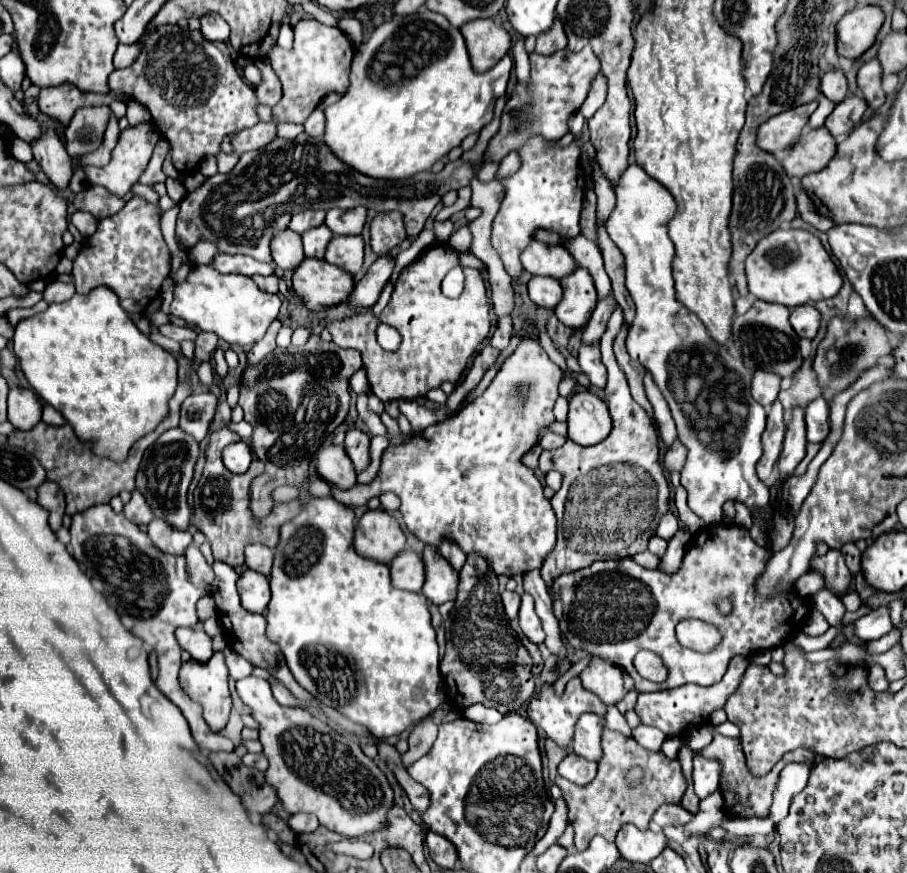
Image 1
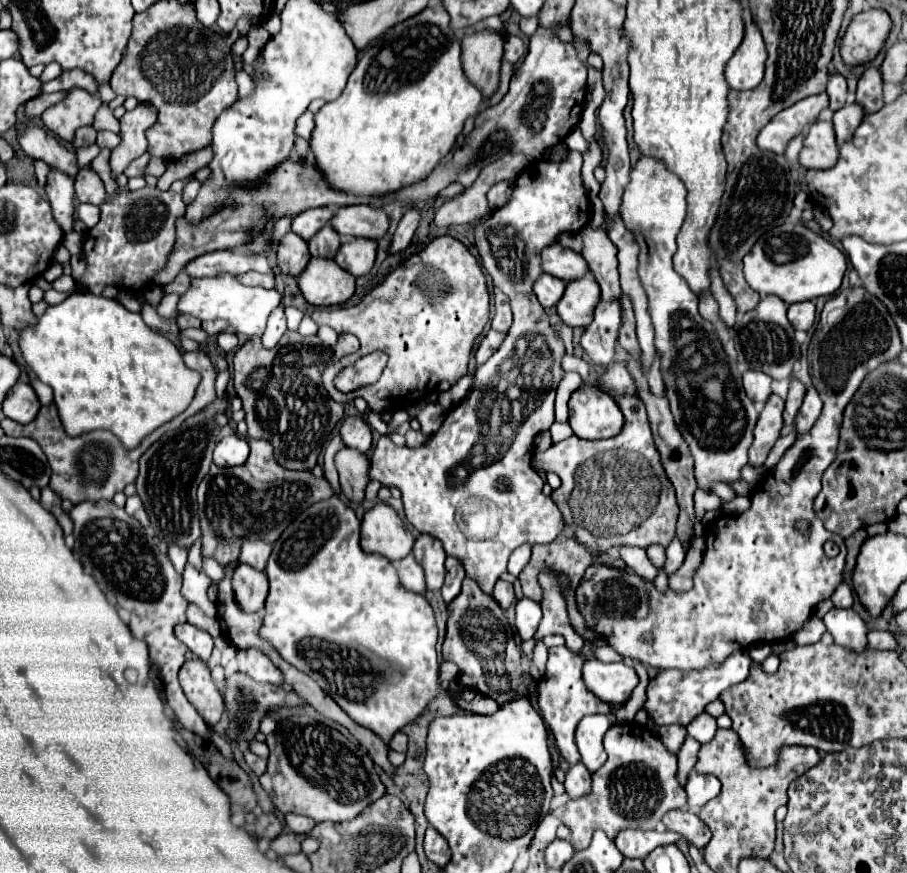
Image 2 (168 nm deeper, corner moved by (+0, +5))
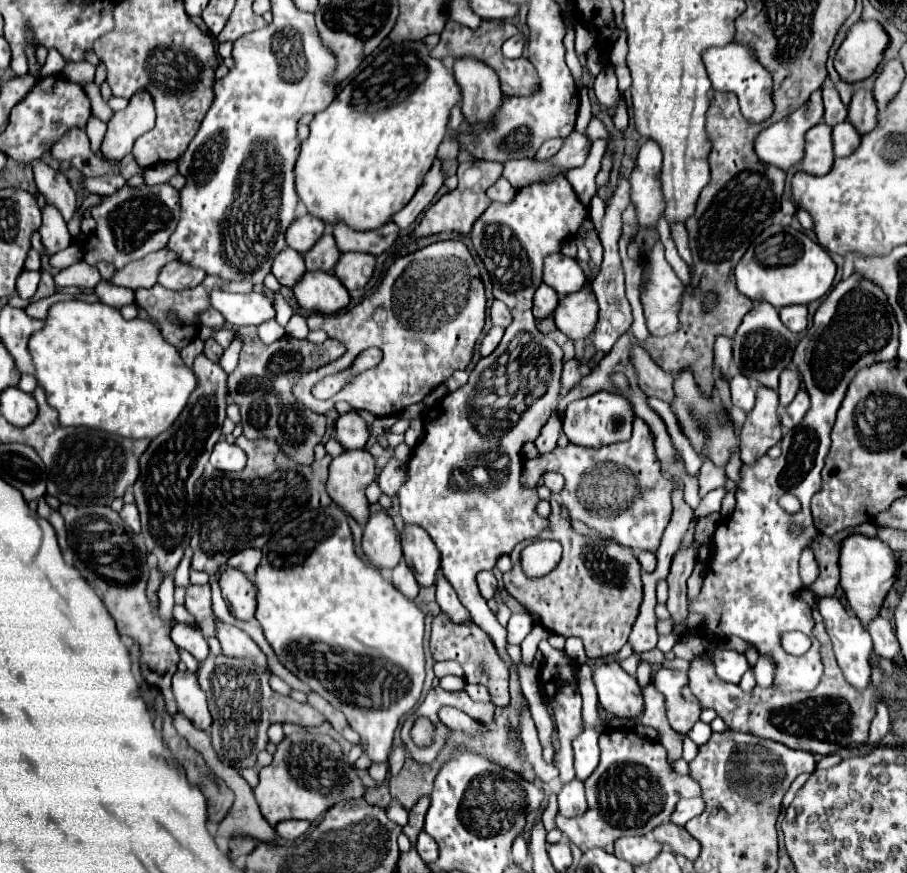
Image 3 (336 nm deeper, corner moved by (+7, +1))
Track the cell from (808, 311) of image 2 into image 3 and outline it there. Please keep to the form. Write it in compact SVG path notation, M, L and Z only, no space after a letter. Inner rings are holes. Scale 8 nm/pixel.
M784 306L778 312L780 312L780 318L788 330L794 330L796 334L806 330L806 324L808 324L806 322L806 316L808 316L806 306Z

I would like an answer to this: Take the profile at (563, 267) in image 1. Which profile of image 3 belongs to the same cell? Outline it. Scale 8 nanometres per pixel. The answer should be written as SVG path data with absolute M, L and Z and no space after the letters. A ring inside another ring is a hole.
M550 254L544 260L544 284L552 286L560 296L566 296L582 290L586 274L578 260L564 254Z

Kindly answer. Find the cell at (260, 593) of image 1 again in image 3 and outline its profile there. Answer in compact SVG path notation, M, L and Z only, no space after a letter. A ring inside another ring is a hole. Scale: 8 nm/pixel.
M226 568L220 574L222 598L228 602L230 614L236 620L252 620L256 612L256 590L252 580L248 580L240 570Z

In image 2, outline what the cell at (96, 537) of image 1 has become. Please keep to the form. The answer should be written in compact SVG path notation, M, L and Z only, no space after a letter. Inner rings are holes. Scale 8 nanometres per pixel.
M81 502L73 506L69 516L75 522L75 556L83 562L85 572L93 574L105 592L115 594L117 606L131 612L129 628L135 638L147 642L149 658L161 670L167 704L173 708L177 722L185 730L209 740L211 728L205 726L205 720L187 700L177 680L179 666L185 662L187 646L175 638L173 628L179 622L185 622L185 610L189 606L181 594L181 574L173 568L167 554L163 554L163 558L157 556L157 550L147 542L143 526L113 502Z

